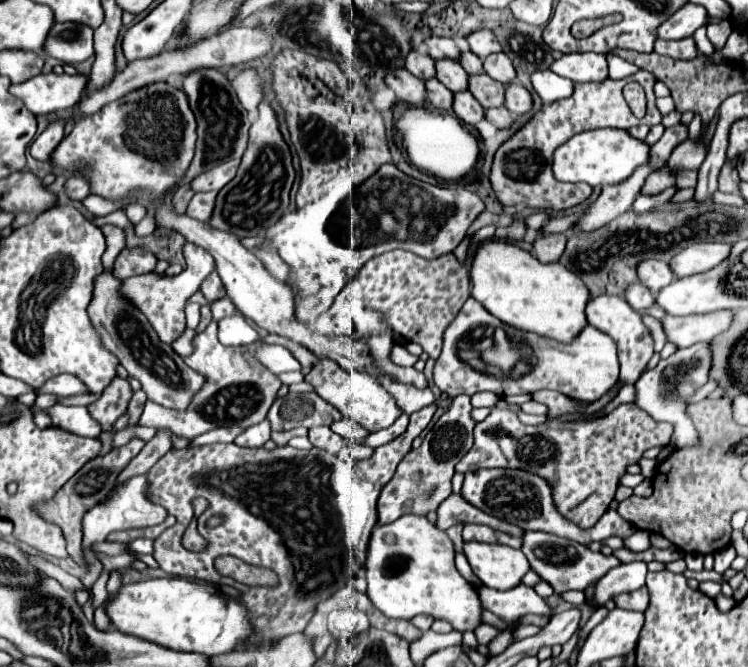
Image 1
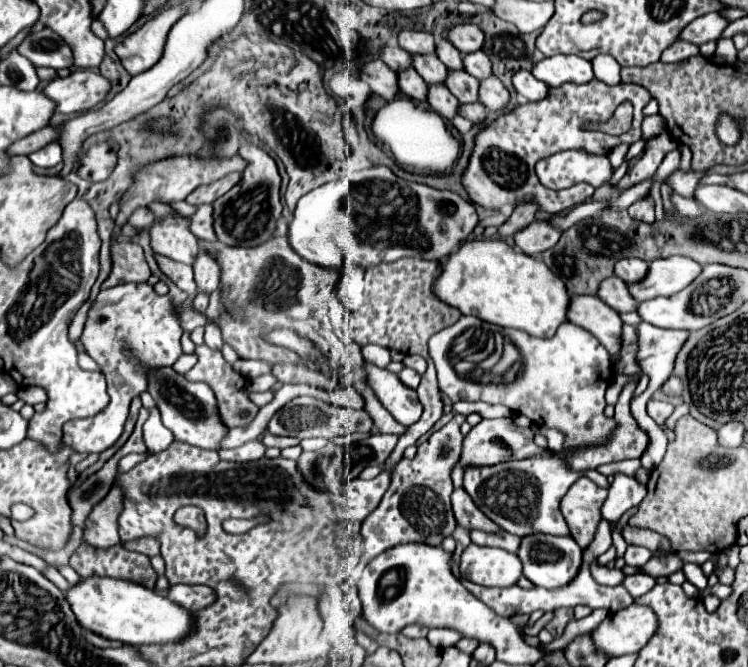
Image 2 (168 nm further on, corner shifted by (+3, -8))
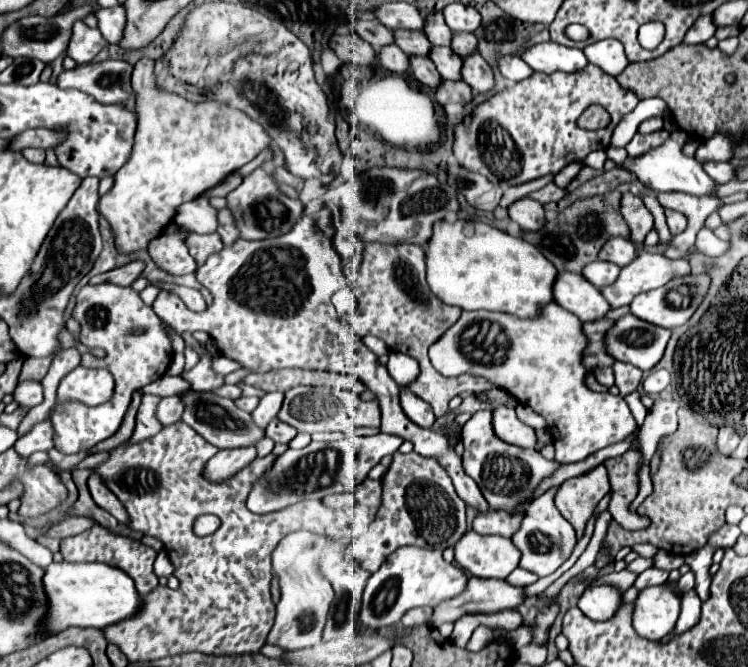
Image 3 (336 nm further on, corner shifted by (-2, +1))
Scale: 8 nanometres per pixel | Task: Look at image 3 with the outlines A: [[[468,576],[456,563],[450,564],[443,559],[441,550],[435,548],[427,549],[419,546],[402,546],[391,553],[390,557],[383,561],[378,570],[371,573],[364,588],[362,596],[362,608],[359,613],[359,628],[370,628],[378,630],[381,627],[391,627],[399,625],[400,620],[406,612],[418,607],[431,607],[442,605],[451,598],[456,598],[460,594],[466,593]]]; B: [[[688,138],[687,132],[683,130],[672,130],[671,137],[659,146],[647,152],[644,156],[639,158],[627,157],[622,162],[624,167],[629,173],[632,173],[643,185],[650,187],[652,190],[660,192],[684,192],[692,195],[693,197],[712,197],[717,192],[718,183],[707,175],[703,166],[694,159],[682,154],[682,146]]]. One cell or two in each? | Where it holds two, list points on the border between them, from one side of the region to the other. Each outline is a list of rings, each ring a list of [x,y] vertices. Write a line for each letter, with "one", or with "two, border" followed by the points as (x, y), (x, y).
A: one
B: one

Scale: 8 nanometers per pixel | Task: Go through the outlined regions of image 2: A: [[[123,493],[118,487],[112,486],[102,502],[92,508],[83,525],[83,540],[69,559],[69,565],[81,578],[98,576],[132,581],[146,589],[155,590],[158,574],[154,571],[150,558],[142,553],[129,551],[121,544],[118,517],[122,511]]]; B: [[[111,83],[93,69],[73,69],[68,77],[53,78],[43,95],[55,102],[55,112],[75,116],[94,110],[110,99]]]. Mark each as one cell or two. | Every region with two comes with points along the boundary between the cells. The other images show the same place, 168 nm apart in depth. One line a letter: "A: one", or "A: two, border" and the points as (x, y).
A: two, border (85, 542), (99, 548), (106, 548), (118, 542), (120, 543)
B: one

